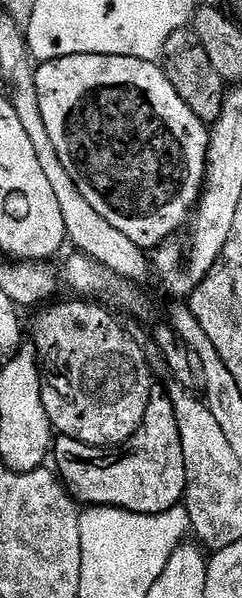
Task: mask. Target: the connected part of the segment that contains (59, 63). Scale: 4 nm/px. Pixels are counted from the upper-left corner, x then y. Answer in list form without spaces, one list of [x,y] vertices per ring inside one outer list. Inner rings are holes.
[[[75,54],[41,62],[35,72],[46,132],[58,148],[62,168],[70,172],[94,212],[145,248],[159,248],[173,234],[181,233],[206,190],[210,130],[169,80],[163,65],[130,56]]]

